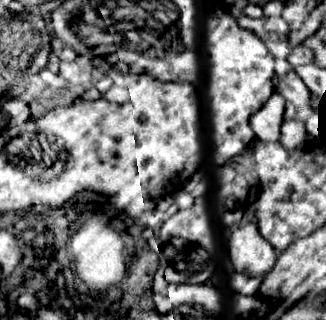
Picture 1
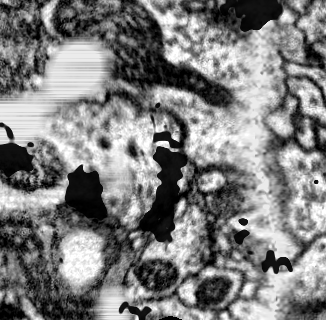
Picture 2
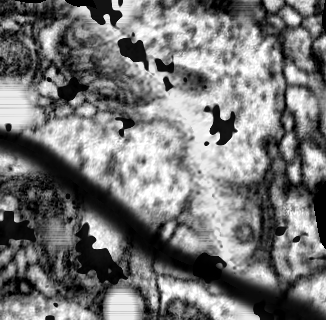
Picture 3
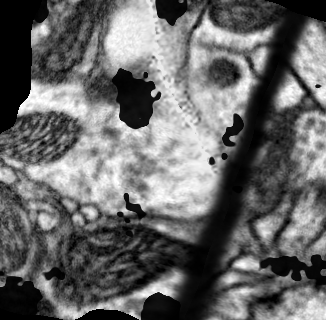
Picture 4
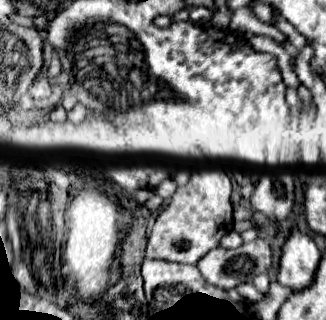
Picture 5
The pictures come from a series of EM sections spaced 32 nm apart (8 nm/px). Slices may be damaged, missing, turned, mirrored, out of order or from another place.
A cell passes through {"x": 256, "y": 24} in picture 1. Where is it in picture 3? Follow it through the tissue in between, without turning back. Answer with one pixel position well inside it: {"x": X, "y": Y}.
{"x": 298, "y": 41}

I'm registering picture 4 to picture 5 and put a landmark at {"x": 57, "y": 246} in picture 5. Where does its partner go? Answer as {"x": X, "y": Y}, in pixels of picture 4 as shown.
{"x": 99, "y": 20}

